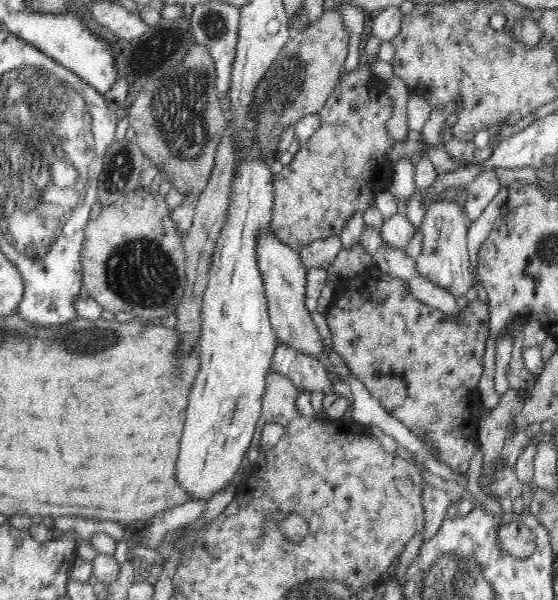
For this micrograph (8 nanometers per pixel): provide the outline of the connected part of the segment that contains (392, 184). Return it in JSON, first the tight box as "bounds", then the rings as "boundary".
{"bounds":[388,157,419,215],"boundary":[[[403,157],[393,164],[389,179],[388,190],[399,203],[399,212],[404,215],[406,213],[406,201],[419,191],[414,183],[415,168],[416,164],[414,164],[413,159]]]}

